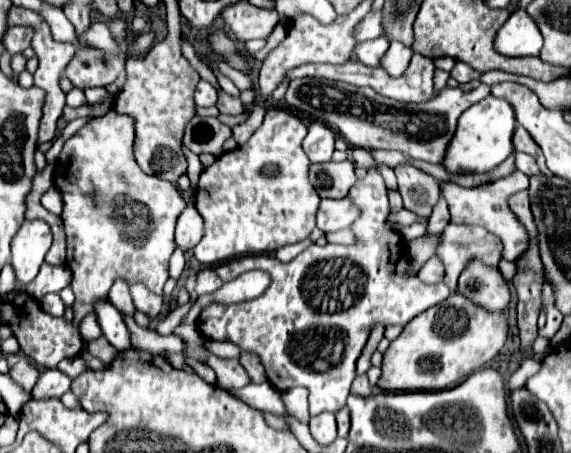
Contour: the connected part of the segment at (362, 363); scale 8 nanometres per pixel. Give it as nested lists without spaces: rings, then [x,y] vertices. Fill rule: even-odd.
[[[377,325],[377,329],[373,329],[373,335],[369,335],[369,341],[367,341],[367,345],[365,345],[361,357],[357,359],[358,375],[367,373],[367,369],[371,367],[371,355],[373,355],[373,351],[377,349],[377,345],[379,345],[381,339],[383,339],[383,327]]]

